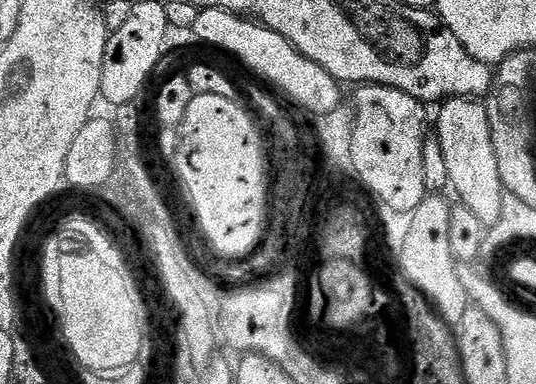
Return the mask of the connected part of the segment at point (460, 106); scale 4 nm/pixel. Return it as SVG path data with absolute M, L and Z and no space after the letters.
M451 97L442 102L437 136L449 173L450 188L460 197L462 208L473 211L485 227L497 224L505 196L497 158L493 151L487 106L482 100Z

